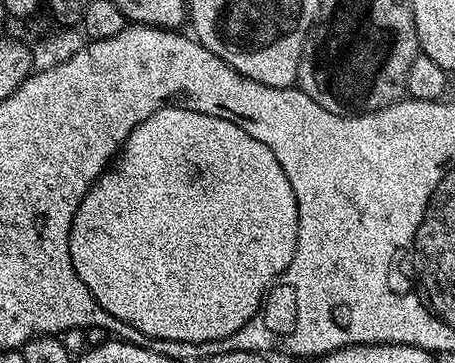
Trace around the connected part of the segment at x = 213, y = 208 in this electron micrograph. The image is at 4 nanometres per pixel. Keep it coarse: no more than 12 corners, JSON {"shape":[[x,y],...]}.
{"shape":[[140,121],[72,217],[80,281],[153,339],[252,321],[296,193],[240,125]]}

